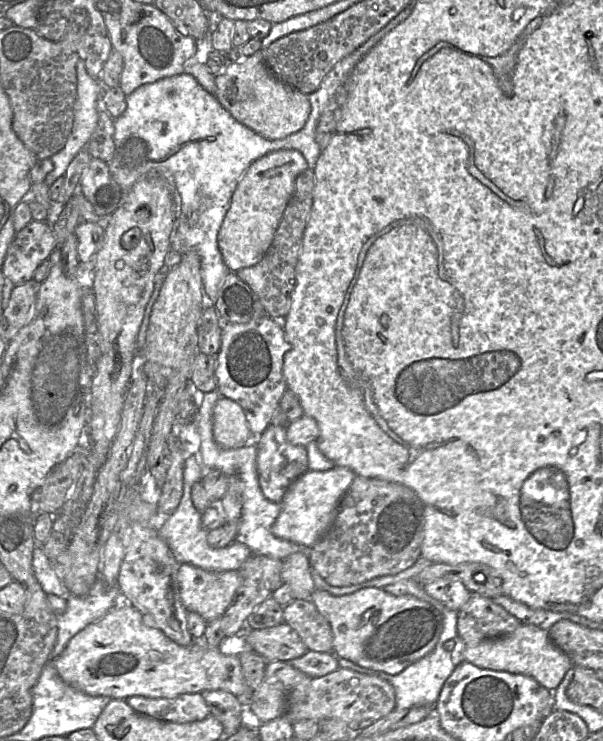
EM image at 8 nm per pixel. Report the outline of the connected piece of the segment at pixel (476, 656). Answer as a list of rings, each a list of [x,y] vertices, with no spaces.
[[[522,623],[509,634],[483,640],[476,646],[465,646],[463,659],[482,669],[530,676],[551,692],[557,688],[566,672],[574,666],[570,657],[552,642],[547,630],[529,623]]]

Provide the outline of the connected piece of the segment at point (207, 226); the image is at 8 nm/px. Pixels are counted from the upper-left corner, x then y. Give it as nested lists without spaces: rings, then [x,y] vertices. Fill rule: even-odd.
[[[384,28],[337,62],[319,88],[308,95],[311,111],[304,127],[281,139],[264,138],[238,122],[190,74],[144,84],[126,96],[126,110],[114,121],[115,153],[108,169],[124,194],[146,175],[162,176],[170,186],[177,219],[171,250],[181,255],[195,252],[199,256],[207,303],[214,301],[229,272],[217,237],[241,177],[254,161],[281,149],[298,150],[307,161],[308,168],[313,169],[321,154],[316,141],[316,127],[321,114],[356,64],[383,37]]]

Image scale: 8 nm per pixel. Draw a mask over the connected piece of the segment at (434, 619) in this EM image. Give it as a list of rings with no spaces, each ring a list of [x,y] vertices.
[[[363,588],[342,596],[333,596],[325,590],[315,589],[310,599],[330,623],[333,633],[333,653],[338,658],[392,675],[399,674],[430,653],[443,629],[444,614],[435,605],[411,595],[394,596],[383,588]]]

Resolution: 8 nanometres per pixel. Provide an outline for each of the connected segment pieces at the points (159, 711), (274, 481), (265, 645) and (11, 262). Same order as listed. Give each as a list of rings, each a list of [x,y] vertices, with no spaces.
[[[184,693],[174,698],[131,696],[126,701],[139,714],[169,722],[200,721],[211,714],[201,693]]]
[[[270,424],[262,435],[251,441],[257,443],[256,468],[260,488],[264,496],[274,503],[281,503],[292,483],[308,470],[306,447],[290,443],[286,427]]]
[[[284,622],[262,630],[247,630],[244,636],[249,650],[267,662],[290,661],[309,650],[298,633]]]
[[[32,220],[15,234],[2,266],[4,277],[14,285],[32,281],[37,267],[57,248],[52,225]]]

